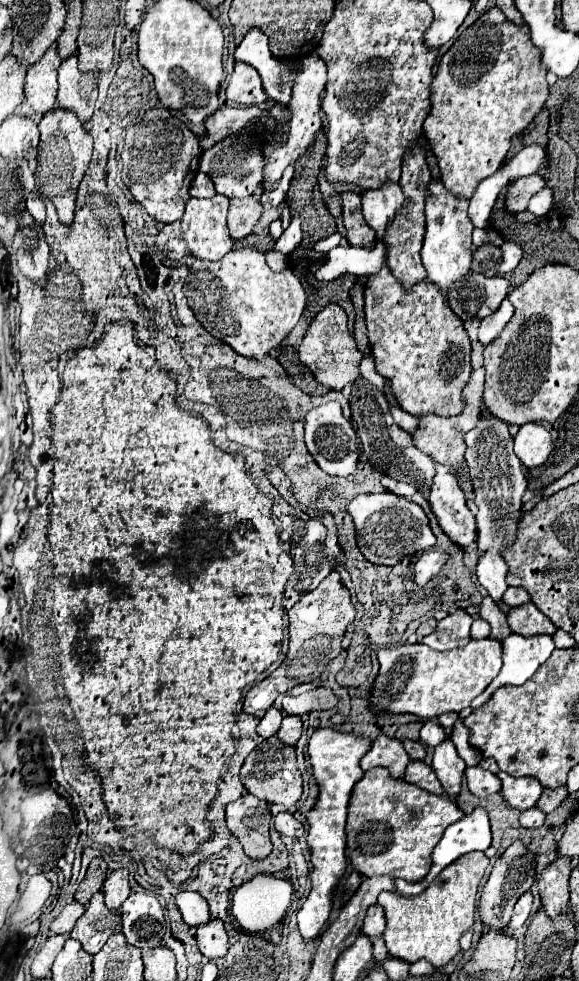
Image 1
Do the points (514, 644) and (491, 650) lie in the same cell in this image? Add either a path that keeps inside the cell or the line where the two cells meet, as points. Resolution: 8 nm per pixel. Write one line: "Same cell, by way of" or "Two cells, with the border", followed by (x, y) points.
Two cells, with the border (471, 707), (471, 703), (476, 699), (476, 696), (482, 695), (482, 692), (486, 691), (490, 682), (498, 676), (502, 669), (502, 641)

